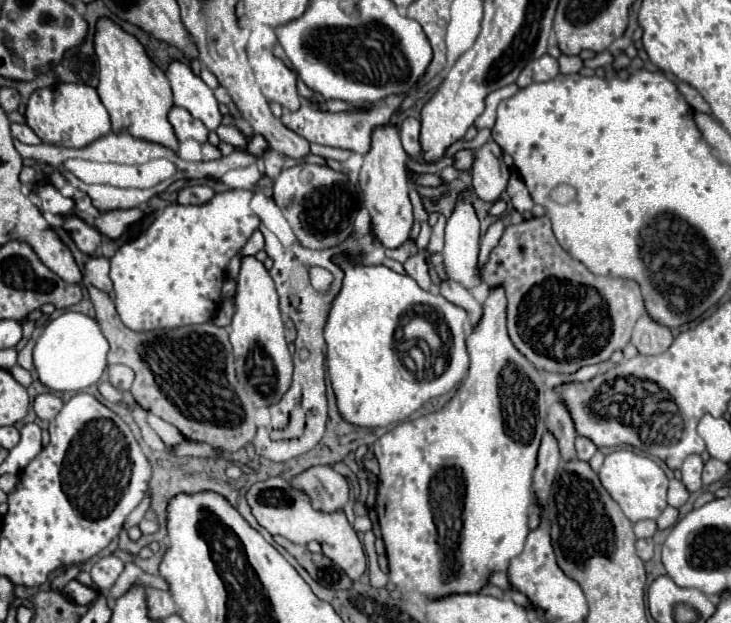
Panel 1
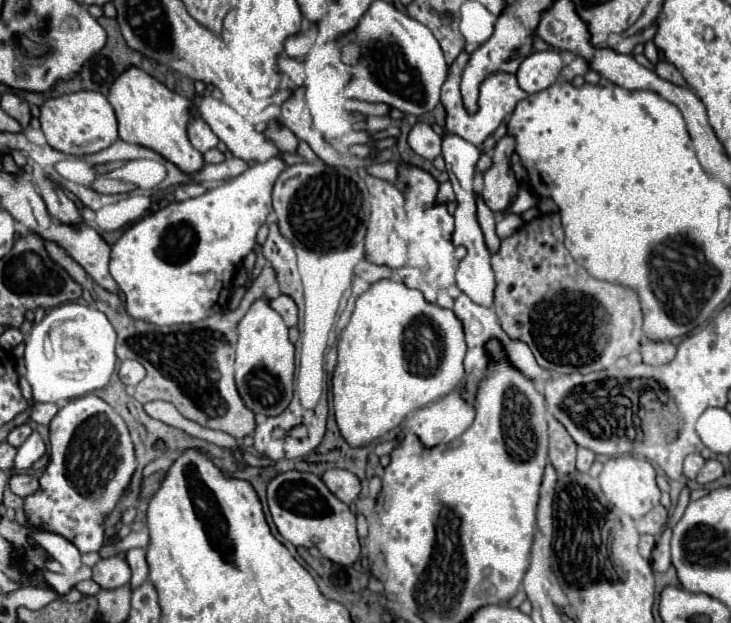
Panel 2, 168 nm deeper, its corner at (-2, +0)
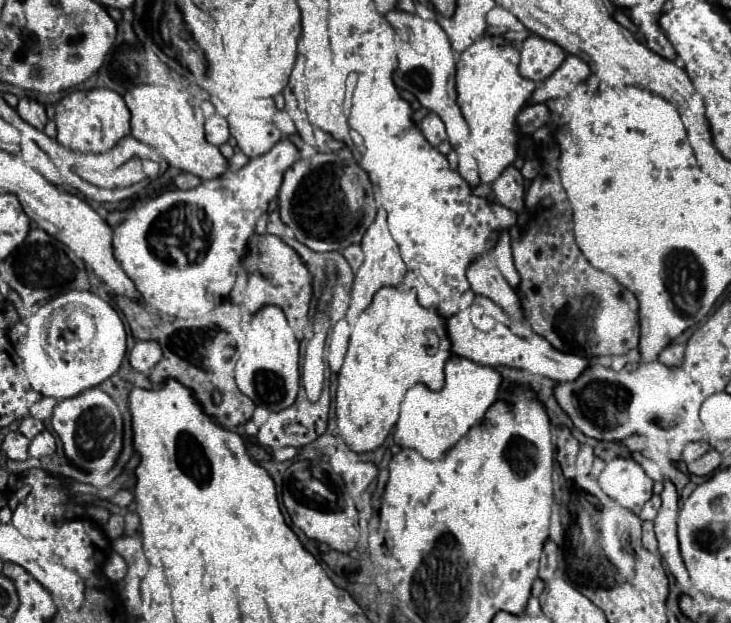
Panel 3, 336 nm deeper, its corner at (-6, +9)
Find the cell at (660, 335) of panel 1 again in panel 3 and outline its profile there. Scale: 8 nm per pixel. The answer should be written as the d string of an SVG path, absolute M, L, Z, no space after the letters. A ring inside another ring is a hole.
M667 344L659 354L657 354L657 360L663 362L663 364L669 364L669 366L675 366L675 364L681 364L683 360L683 344Z

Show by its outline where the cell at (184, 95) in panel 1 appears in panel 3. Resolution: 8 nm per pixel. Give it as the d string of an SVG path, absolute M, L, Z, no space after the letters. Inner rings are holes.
M229 114L227 124L231 136L237 140L239 150L247 156L261 156L283 138L281 130L275 124L259 118Z

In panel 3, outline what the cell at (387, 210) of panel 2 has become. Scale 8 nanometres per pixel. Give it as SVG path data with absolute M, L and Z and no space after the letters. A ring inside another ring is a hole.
M377 210L377 216L373 220L373 224L369 226L367 234L363 236L361 240L361 248L365 252L365 262L361 264L361 268L357 270L357 276L353 280L353 290L351 290L351 302L347 308L347 316L351 314L359 314L361 310L367 308L367 304L371 302L373 294L381 288L381 286L387 286L391 284L393 278L403 278L407 268L405 268L405 262L401 260L401 254L397 252L397 242L393 240L391 232L389 232L389 226L387 226L387 212L385 210Z

